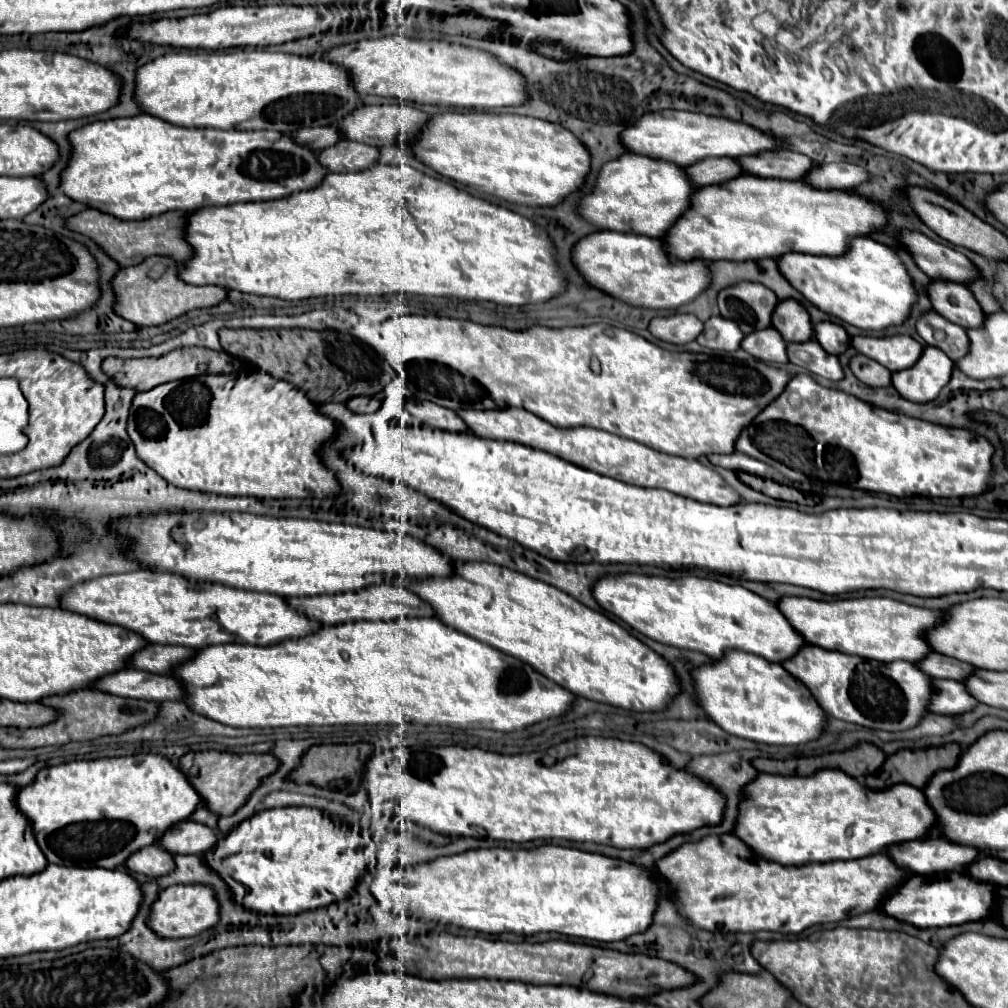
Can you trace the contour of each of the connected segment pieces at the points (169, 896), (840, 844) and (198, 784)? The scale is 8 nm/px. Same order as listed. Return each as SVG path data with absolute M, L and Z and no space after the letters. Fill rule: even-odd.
M172 885L162 889L160 899L152 905L152 917L148 925L156 931L160 937L194 937L210 927L214 927L220 921L220 903L216 899L216 893L208 885Z
M822 769L810 777L784 777L760 773L752 783L748 783L746 795L748 797L740 803L740 815L736 821L734 835L738 835L746 845L752 845L752 849L760 857L782 865L862 859L886 851L886 847L890 845L926 837L936 821L932 807L928 805L928 801L924 801L922 789L900 783L882 791L874 791L838 769Z
M190 751L180 759L180 769L186 773L190 783L196 787L196 791L202 795L202 799L208 803L212 811L216 811L218 815L230 815L236 809L240 809L244 801L248 801L252 791L258 789L266 777L276 773L278 759L270 753L238 755L238 753L226 753L226 751L224 753L220 751L192 753Z

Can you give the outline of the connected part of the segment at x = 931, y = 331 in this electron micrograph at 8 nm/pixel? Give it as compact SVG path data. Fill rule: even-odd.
M924 311L916 321L918 335L926 345L942 349L952 361L962 359L968 353L968 335L966 331L938 315L936 311Z

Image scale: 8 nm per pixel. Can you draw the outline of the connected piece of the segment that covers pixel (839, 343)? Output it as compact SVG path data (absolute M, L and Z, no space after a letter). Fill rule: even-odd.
M822 321L814 325L814 335L816 335L816 341L822 345L822 349L830 355L840 355L850 345L850 337L844 331L844 327L830 321Z

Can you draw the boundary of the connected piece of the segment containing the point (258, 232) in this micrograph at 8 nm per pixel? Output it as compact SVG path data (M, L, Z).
M374 165L356 173L328 173L316 189L292 193L274 201L254 201L254 203L234 203L226 207L204 207L188 217L188 229L184 237L194 249L194 257L182 263L180 279L188 285L220 285L224 289L236 289L240 293L278 297L286 301L300 301L308 297L326 297L326 295L390 295L390 293L414 293L428 297L460 297L472 301L494 301L502 305L526 305L542 303L564 291L564 275L554 259L554 243L548 233L528 221L526 217L478 199L466 191L458 191L452 183L434 179L406 165Z

